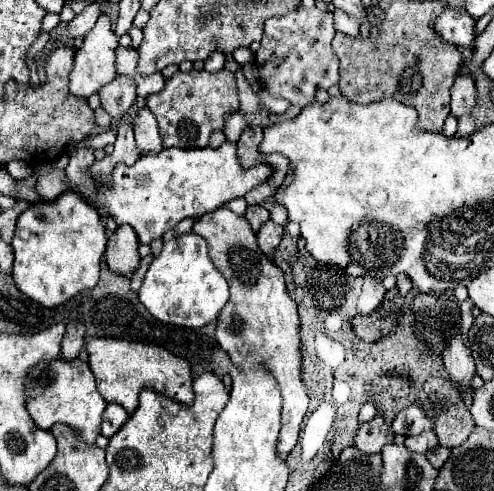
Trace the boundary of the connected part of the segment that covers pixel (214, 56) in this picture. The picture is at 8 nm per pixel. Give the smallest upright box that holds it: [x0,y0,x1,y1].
[204,52,224,72]

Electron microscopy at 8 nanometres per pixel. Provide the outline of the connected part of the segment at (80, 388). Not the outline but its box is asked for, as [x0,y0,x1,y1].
[28,360,108,444]

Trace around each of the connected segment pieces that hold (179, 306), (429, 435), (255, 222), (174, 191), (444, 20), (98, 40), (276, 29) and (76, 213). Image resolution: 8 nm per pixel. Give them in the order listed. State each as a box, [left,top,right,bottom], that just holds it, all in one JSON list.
[[138,232,228,328],[404,430,438,454],[244,206,270,232],[98,140,272,244],[434,8,476,48],[70,14,118,98],[254,6,338,108],[14,192,106,308]]

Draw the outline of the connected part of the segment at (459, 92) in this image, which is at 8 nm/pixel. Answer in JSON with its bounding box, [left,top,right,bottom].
[450,74,476,118]

